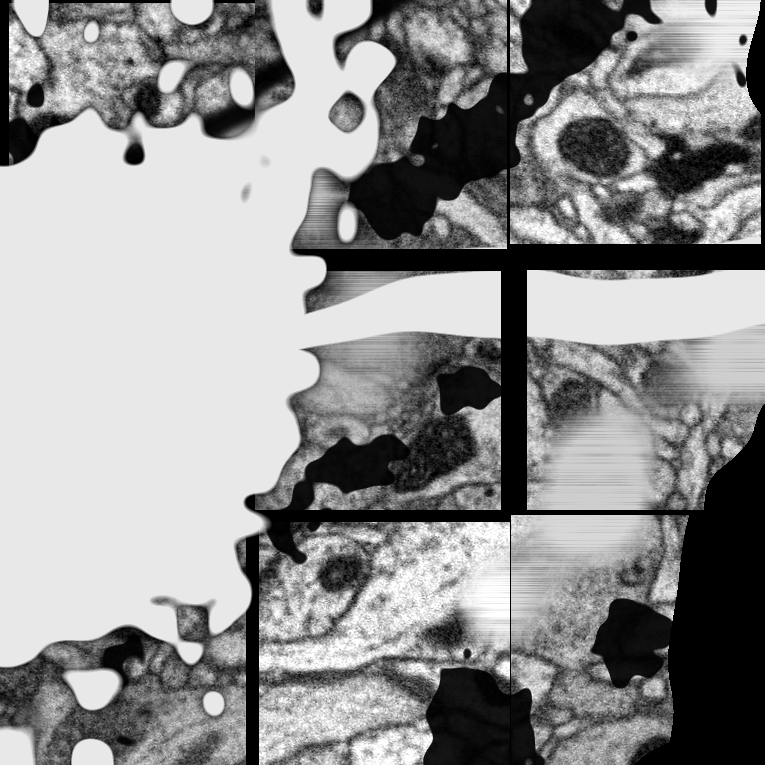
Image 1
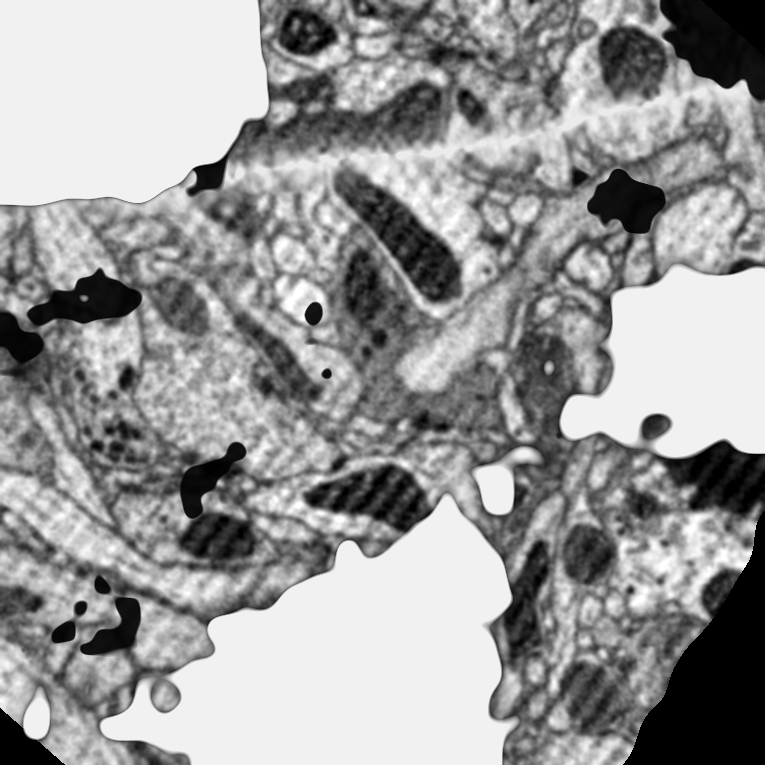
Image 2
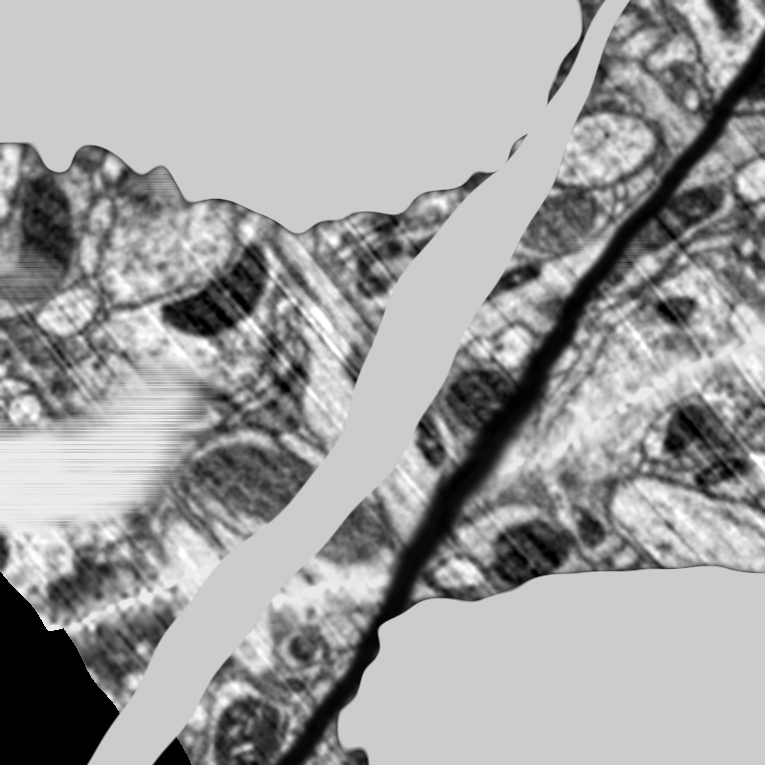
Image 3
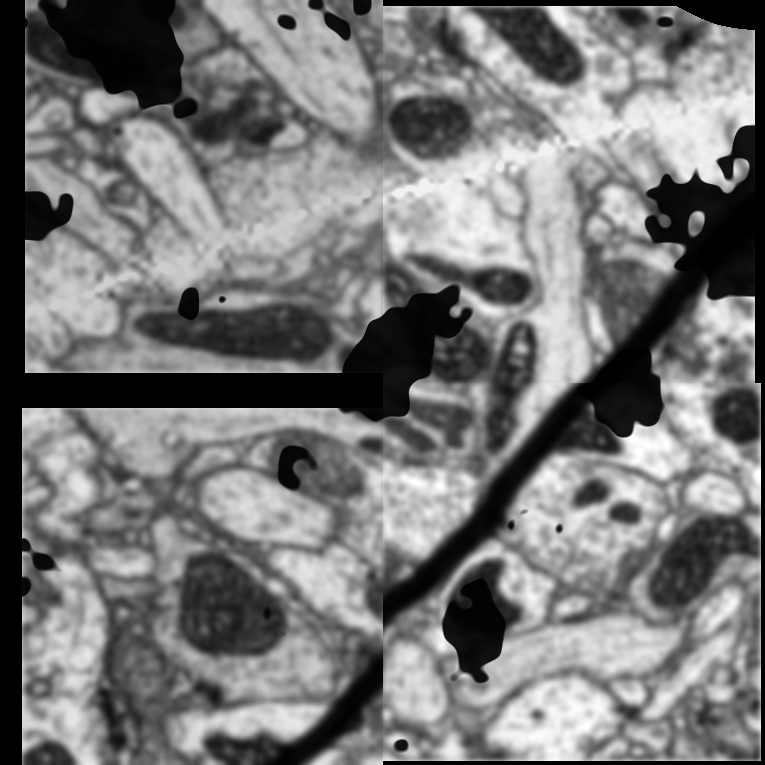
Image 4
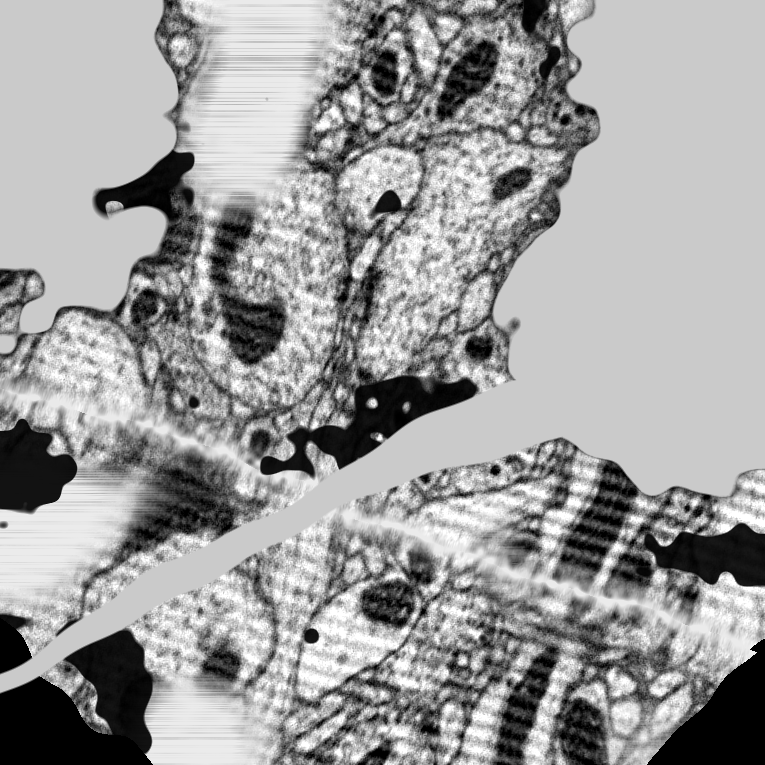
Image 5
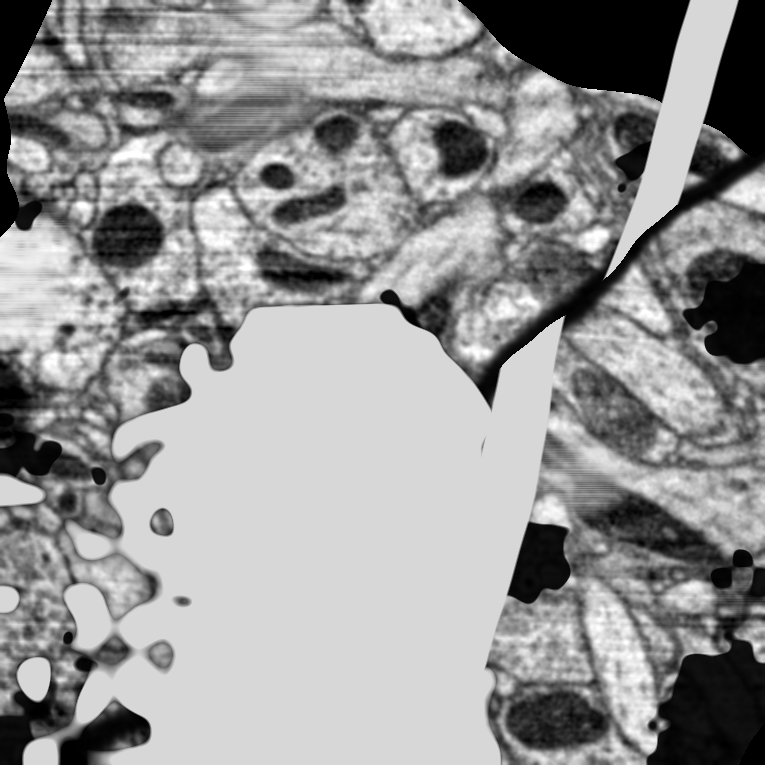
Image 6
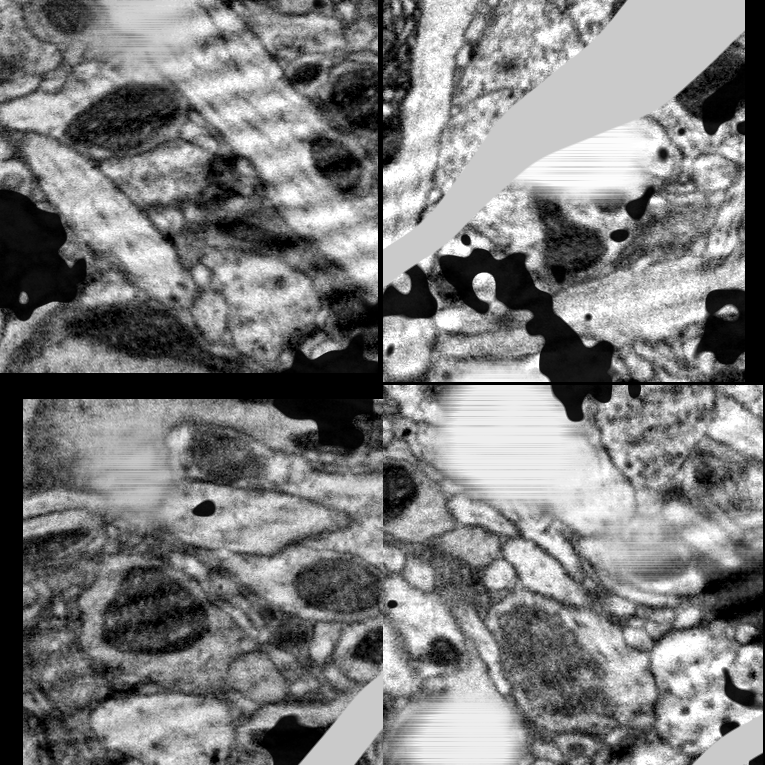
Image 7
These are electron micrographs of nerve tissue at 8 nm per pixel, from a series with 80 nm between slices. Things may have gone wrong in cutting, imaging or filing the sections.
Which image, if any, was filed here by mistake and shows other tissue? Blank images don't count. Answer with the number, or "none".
5

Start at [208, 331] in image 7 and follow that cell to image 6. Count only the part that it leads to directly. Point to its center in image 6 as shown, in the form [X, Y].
[550, 511]

